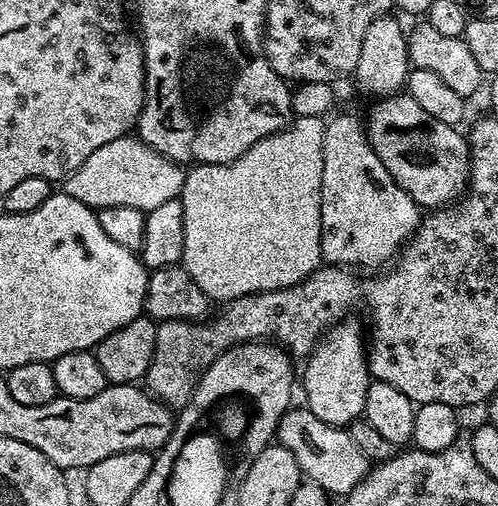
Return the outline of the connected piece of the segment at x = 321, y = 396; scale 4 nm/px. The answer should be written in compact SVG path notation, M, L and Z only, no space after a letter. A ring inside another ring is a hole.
M347 322L327 331L303 363L307 410L314 412L318 420L326 420L326 424L341 428L346 428L363 415L370 381L365 331L363 334L354 323Z

